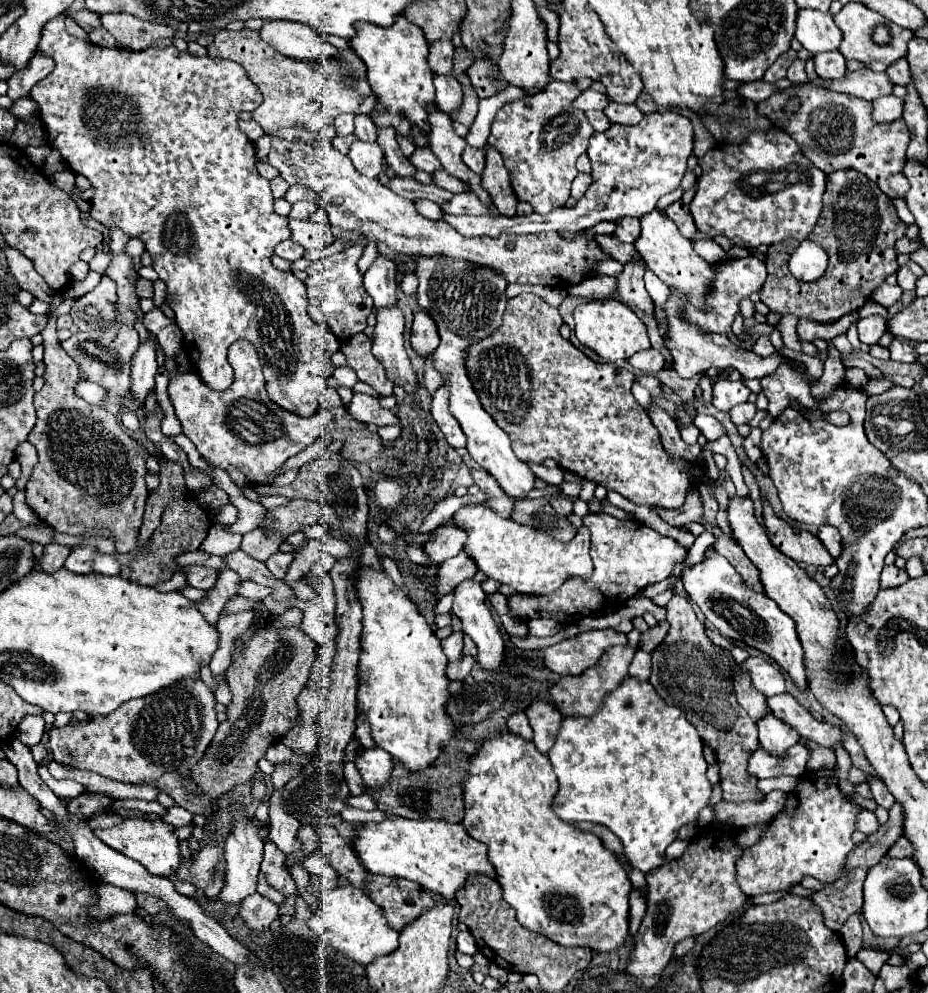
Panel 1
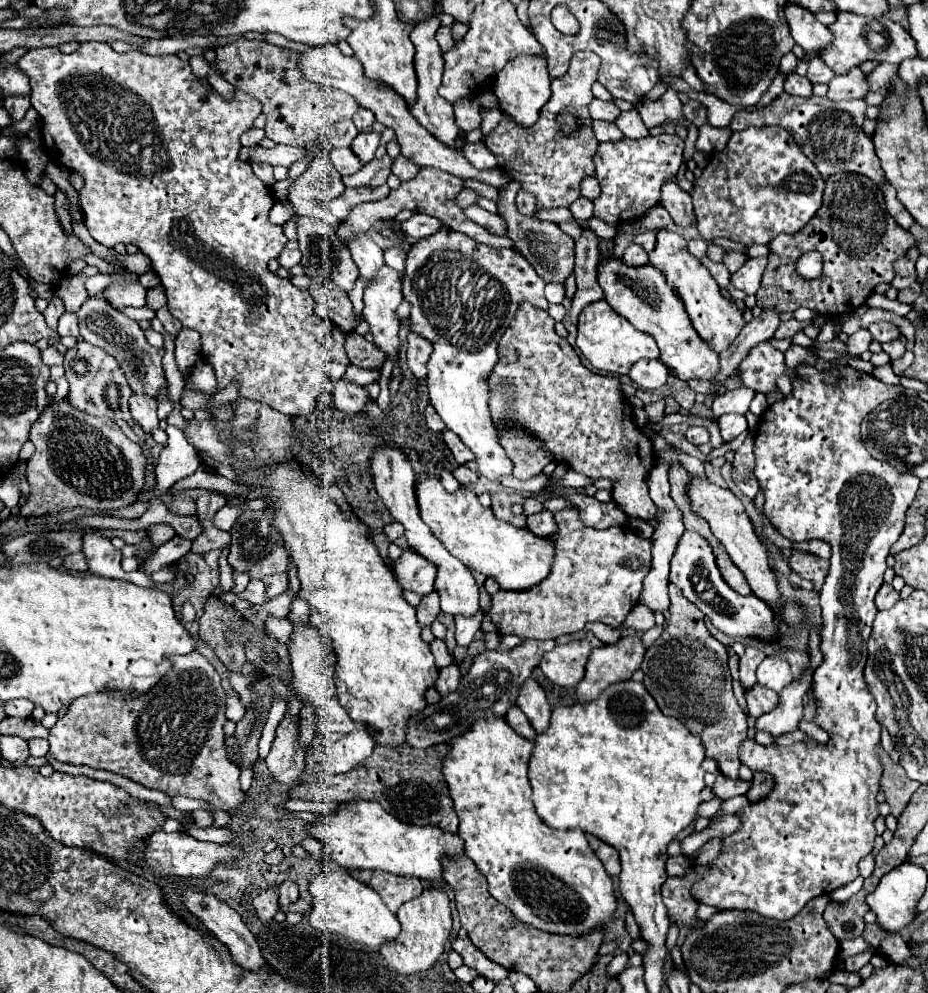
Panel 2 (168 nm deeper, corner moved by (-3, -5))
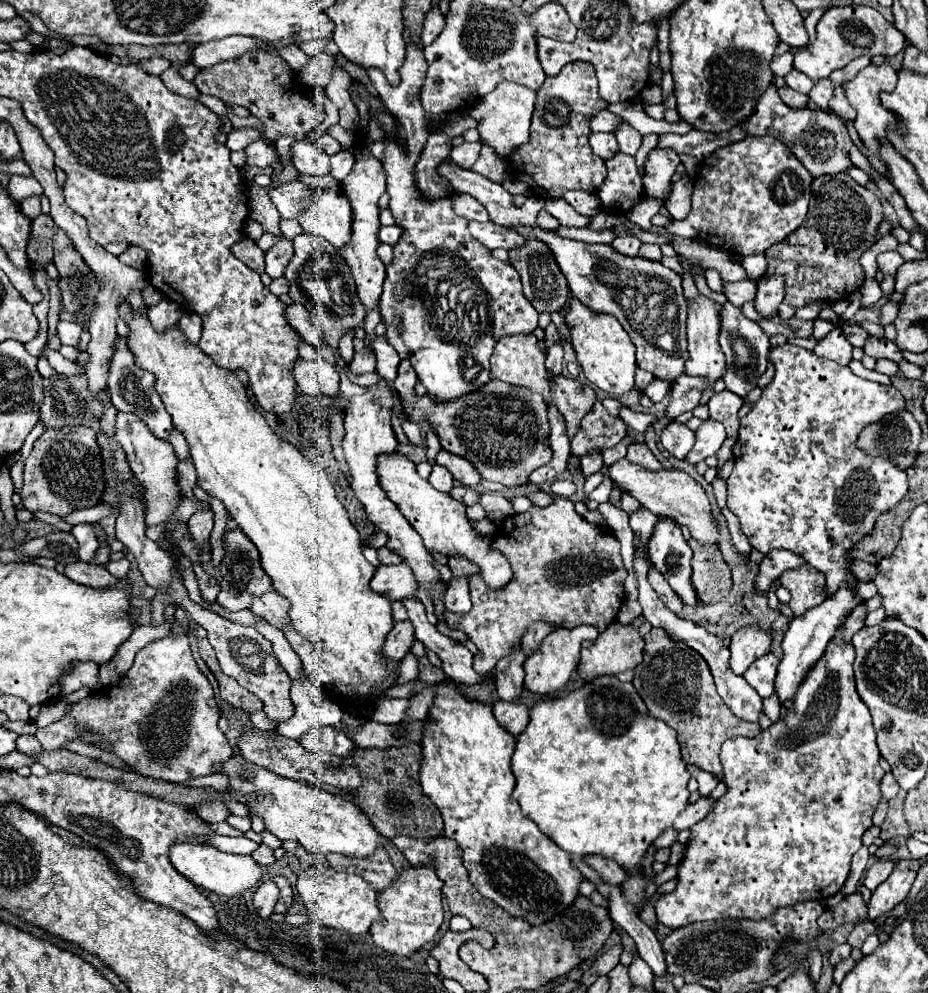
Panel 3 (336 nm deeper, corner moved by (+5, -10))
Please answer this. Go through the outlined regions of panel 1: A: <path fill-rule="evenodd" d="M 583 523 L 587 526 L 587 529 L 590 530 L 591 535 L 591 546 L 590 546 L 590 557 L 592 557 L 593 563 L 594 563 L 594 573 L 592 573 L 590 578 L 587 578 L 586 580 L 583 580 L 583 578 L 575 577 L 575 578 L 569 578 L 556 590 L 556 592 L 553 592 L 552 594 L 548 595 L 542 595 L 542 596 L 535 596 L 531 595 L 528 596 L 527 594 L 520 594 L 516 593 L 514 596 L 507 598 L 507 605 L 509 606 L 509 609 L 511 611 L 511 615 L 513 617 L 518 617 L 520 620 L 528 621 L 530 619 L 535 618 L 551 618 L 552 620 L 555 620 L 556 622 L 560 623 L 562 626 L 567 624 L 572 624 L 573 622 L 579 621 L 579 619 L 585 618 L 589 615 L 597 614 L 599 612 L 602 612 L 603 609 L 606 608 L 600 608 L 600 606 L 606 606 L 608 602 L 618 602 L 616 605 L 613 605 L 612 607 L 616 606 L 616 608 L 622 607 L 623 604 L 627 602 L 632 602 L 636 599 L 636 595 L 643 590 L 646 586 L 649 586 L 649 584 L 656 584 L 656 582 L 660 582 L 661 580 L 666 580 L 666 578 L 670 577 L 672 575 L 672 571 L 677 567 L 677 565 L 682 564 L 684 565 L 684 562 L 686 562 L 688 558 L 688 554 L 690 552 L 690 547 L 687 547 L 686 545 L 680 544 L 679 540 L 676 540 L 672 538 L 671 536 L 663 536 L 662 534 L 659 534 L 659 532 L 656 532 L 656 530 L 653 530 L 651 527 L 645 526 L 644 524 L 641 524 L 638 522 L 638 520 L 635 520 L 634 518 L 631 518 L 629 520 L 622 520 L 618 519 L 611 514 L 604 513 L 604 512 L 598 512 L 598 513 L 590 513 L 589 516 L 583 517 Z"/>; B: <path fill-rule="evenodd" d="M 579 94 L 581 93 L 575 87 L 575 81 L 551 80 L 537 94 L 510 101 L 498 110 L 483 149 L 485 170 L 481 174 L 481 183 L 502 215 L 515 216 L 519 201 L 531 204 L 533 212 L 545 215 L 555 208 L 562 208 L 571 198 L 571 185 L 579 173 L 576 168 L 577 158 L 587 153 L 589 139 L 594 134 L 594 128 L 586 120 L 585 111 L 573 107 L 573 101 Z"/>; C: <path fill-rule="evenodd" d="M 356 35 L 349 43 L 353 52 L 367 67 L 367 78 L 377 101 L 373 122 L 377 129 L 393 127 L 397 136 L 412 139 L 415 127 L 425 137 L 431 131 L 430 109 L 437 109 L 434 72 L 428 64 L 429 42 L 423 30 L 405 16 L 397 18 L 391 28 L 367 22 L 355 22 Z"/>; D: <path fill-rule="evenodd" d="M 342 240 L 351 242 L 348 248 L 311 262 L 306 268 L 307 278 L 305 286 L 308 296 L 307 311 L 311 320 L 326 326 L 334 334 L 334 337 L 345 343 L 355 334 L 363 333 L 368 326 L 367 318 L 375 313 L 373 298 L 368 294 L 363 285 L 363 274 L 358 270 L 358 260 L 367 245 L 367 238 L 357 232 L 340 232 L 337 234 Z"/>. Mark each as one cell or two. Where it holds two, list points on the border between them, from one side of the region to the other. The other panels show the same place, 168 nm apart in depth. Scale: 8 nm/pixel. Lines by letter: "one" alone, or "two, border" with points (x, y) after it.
A: one
B: two, border (487, 143), (501, 156), (508, 172), (513, 193), (519, 200)
C: one
D: one

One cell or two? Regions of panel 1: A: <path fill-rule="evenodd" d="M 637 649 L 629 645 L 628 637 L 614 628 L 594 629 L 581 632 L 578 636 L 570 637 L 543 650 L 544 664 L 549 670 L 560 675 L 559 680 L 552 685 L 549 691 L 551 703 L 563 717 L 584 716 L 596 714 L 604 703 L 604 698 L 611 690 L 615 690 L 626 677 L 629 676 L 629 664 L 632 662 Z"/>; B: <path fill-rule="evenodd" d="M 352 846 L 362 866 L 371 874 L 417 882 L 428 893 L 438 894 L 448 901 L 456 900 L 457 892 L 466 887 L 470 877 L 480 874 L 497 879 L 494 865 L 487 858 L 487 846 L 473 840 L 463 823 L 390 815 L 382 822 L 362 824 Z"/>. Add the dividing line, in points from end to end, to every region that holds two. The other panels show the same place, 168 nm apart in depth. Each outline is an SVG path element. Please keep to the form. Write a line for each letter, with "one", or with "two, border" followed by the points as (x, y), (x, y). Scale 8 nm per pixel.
A: two, border (628, 645), (612, 645), (594, 665), (581, 673), (561, 677)
B: one

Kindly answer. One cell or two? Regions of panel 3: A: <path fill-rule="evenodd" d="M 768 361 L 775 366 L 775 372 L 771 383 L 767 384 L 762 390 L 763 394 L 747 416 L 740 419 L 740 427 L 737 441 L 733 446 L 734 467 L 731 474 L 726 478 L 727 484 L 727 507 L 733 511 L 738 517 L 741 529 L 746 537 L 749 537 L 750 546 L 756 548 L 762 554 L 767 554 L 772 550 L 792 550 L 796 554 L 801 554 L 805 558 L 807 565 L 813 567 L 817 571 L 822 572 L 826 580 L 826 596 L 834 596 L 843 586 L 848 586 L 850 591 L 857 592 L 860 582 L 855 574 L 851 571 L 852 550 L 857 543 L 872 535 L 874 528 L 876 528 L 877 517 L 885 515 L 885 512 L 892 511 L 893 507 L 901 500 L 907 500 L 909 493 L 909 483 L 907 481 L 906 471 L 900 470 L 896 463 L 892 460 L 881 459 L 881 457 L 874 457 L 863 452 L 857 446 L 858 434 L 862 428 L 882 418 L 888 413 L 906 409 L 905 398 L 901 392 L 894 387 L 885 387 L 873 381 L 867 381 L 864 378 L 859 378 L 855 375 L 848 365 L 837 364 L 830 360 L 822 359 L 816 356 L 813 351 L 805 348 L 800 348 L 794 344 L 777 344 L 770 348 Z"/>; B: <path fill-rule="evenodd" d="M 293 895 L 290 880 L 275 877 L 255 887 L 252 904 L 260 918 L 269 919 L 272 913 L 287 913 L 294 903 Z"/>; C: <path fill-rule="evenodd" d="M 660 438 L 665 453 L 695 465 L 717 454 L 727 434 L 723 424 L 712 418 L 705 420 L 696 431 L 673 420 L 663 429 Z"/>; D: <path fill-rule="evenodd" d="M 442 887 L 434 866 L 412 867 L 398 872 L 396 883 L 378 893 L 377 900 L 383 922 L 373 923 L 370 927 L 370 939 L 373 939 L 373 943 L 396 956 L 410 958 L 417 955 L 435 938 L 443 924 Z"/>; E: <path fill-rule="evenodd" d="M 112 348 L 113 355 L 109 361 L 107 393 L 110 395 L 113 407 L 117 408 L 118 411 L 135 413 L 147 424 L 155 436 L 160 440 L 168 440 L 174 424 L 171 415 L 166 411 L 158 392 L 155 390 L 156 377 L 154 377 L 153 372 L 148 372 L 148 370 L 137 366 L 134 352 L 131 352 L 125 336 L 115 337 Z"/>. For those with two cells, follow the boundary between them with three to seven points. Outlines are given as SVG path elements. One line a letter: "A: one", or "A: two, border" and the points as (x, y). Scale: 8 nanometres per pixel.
A: one
B: two, border (273, 879), (272, 881), (279, 890), (278, 897), (273, 906), (274, 912)
C: two, border (696, 431), (694, 443), (685, 458)
D: one
E: one

